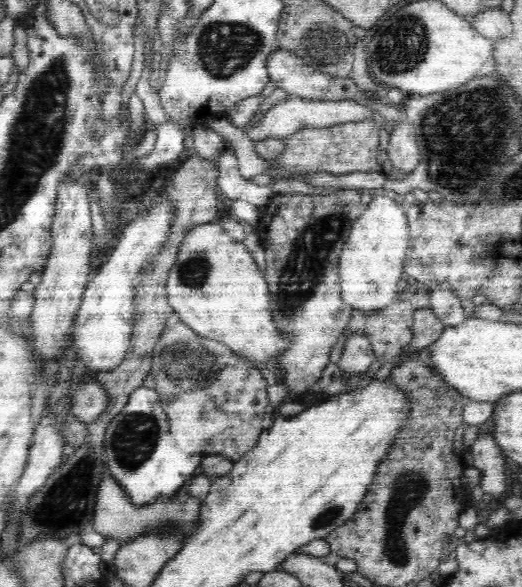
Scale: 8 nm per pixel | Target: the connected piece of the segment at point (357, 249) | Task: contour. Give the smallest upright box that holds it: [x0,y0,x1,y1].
[338,196,410,317]

